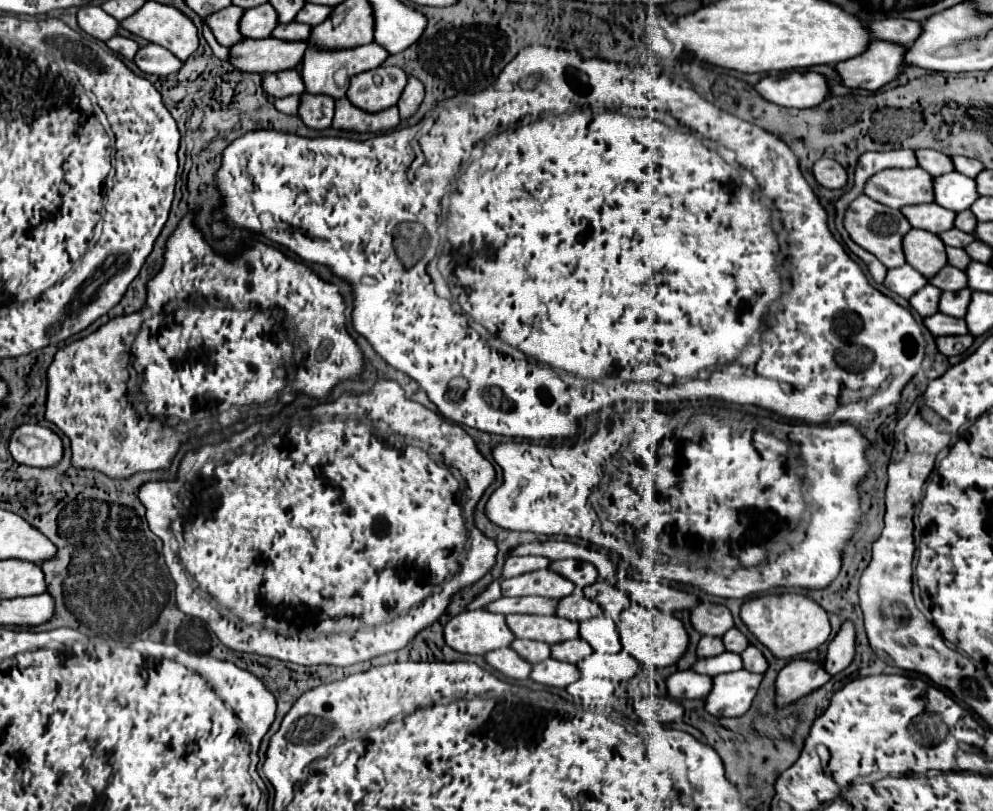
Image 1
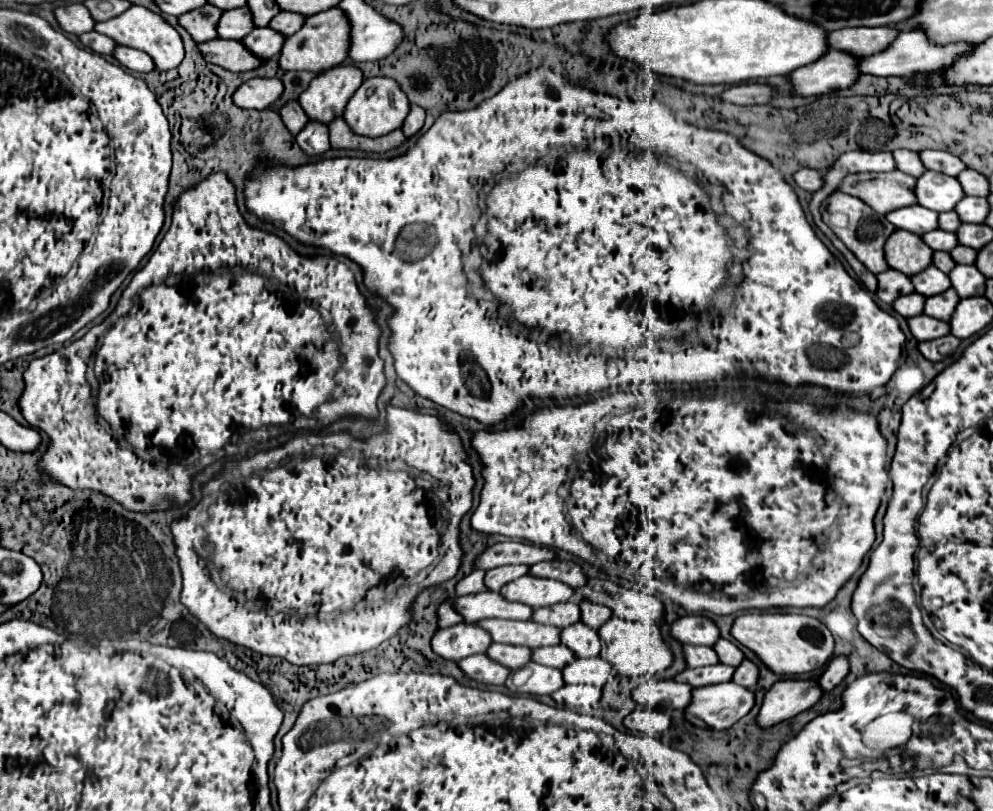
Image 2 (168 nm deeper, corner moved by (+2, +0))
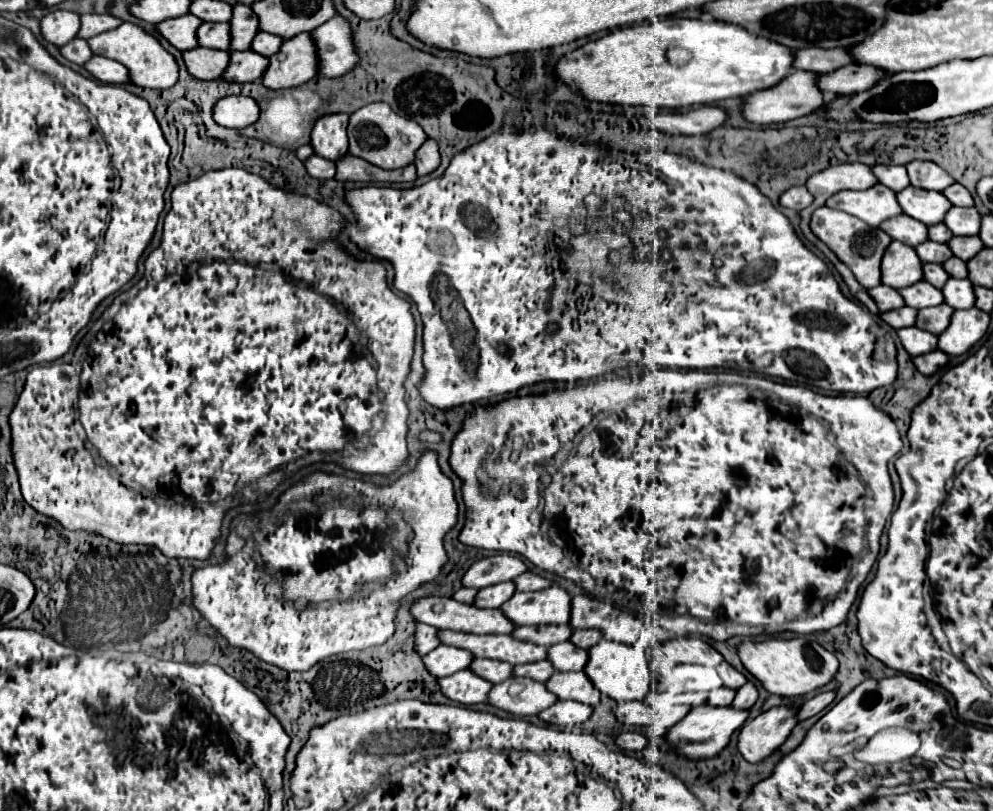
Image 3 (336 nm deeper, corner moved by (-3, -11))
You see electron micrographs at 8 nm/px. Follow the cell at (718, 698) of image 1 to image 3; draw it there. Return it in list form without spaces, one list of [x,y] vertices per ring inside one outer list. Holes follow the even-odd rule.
[[[701,704],[685,716],[685,720],[677,722],[669,732],[667,740],[669,744],[681,754],[689,758],[711,758],[719,754],[731,740],[731,734],[739,730],[745,722],[749,720],[749,710],[743,708],[733,708],[733,706],[711,706],[711,704]]]

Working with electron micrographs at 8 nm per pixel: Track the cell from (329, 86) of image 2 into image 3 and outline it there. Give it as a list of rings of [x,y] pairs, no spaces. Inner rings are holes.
[[[345,112],[319,116],[311,130],[311,146],[315,154],[327,160],[337,160],[343,156],[347,152],[347,122],[349,114]]]

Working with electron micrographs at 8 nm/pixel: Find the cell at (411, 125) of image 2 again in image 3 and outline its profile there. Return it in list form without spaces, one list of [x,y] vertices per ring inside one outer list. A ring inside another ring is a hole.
[[[425,140],[421,144],[421,148],[415,152],[415,160],[413,164],[417,166],[417,174],[429,174],[431,170],[435,170],[439,166],[439,148],[435,140]]]

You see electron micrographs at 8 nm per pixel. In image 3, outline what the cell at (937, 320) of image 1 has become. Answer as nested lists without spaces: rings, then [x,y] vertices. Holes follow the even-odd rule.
[[[917,326],[901,328],[901,330],[897,330],[897,334],[901,338],[901,344],[905,346],[905,350],[911,356],[921,356],[921,354],[927,354],[937,348],[937,336],[927,330],[921,330]]]

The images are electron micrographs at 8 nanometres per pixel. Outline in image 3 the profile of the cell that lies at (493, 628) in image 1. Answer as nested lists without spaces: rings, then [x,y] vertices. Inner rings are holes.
[[[437,646],[435,650],[431,650],[427,656],[423,656],[425,666],[429,668],[429,672],[433,672],[433,676],[443,678],[443,676],[451,676],[459,670],[465,670],[471,666],[473,662],[473,654],[469,650],[463,648],[455,648],[455,646]]]

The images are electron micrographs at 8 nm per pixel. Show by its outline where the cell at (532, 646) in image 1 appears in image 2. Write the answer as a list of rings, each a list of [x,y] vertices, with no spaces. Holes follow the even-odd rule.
[[[492,643],[486,651],[492,661],[508,667],[510,671],[516,671],[524,667],[530,661],[530,649],[528,647],[516,647],[516,645],[504,645],[504,643]]]

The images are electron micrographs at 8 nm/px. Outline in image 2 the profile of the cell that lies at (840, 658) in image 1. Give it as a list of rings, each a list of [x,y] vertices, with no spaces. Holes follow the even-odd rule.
[[[834,657],[834,659],[830,661],[830,665],[826,667],[826,671],[822,673],[820,681],[818,681],[820,687],[822,687],[822,691],[824,691],[824,693],[832,691],[832,689],[848,675],[848,671],[850,671],[848,659],[846,659],[846,657]]]

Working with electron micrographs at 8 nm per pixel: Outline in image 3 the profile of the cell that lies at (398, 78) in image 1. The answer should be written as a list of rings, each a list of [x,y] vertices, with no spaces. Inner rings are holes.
[[[371,102],[359,110],[355,110],[349,118],[349,152],[357,154],[363,160],[379,164],[381,168],[401,168],[413,162],[413,152],[419,144],[425,142],[425,132],[417,126],[417,122],[407,120],[391,110],[387,102]]]

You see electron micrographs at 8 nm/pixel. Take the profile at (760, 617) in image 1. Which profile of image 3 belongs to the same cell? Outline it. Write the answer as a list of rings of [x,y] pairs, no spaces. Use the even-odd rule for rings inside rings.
[[[803,636],[791,638],[791,640],[781,640],[781,638],[767,638],[763,642],[751,642],[745,640],[737,648],[739,658],[743,666],[771,692],[779,696],[799,696],[799,694],[809,694],[825,684],[829,684],[837,670],[839,670],[839,660],[833,652],[823,648],[819,642],[817,646],[809,644]]]

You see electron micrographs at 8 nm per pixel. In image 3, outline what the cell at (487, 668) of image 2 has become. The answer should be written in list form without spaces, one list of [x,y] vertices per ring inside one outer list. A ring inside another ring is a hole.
[[[461,670],[457,674],[441,678],[439,684],[441,684],[441,690],[445,692],[447,698],[461,702],[465,706],[487,702],[489,690],[493,688],[493,684],[489,680],[477,676],[471,670]]]

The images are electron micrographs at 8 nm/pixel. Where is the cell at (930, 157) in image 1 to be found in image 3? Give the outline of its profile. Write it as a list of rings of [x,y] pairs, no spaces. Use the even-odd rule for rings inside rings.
[[[881,164],[881,166],[873,166],[873,172],[875,172],[875,176],[879,178],[881,184],[893,188],[895,192],[901,192],[907,186],[911,186],[911,180],[909,180],[909,174],[907,174],[905,166]]]

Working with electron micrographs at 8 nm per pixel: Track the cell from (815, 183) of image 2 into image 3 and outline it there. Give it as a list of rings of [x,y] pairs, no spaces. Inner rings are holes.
[[[793,186],[793,188],[789,188],[781,194],[779,202],[781,202],[781,206],[793,208],[793,210],[799,212],[799,210],[807,208],[813,202],[813,196],[809,194],[809,190],[805,186]]]

